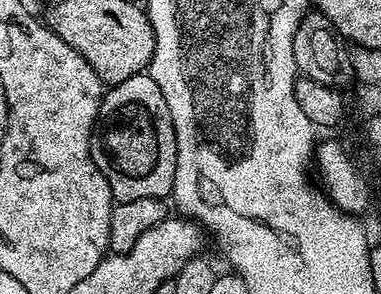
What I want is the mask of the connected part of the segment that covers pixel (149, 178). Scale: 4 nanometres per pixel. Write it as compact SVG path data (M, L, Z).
M133 75L128 81L113 84L103 94L98 110L98 122L94 124L94 133L90 136L90 156L92 161L104 173L110 186L111 196L117 202L140 201L140 197L152 197L165 200L173 192L176 177L176 133L172 125L172 113L160 85L149 75Z

